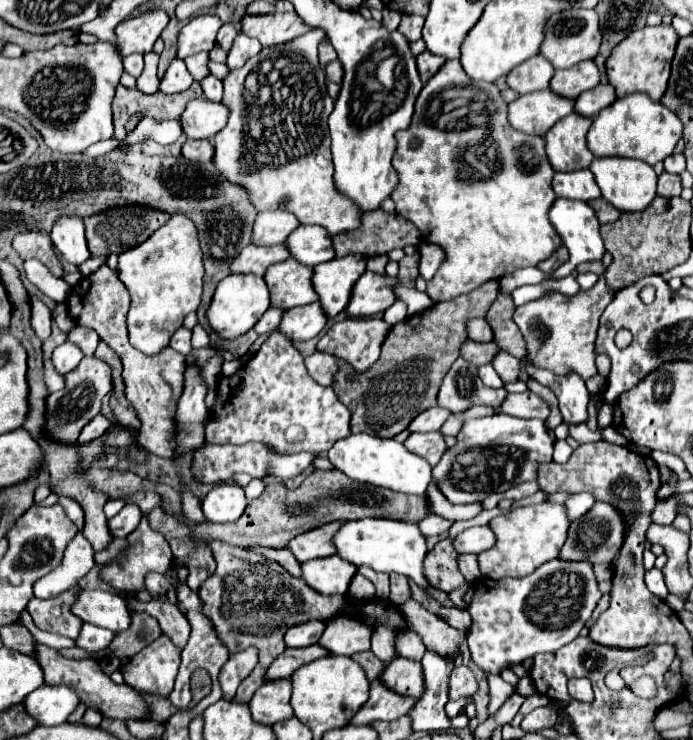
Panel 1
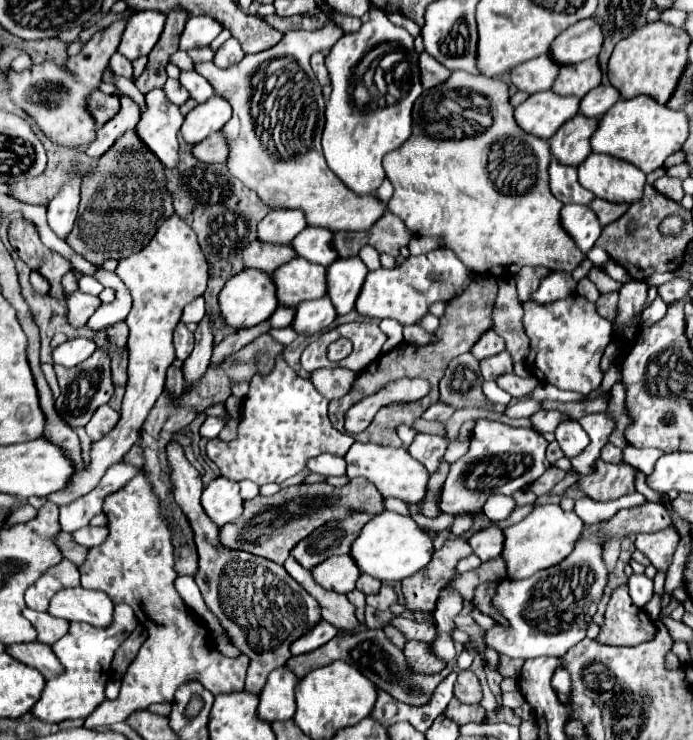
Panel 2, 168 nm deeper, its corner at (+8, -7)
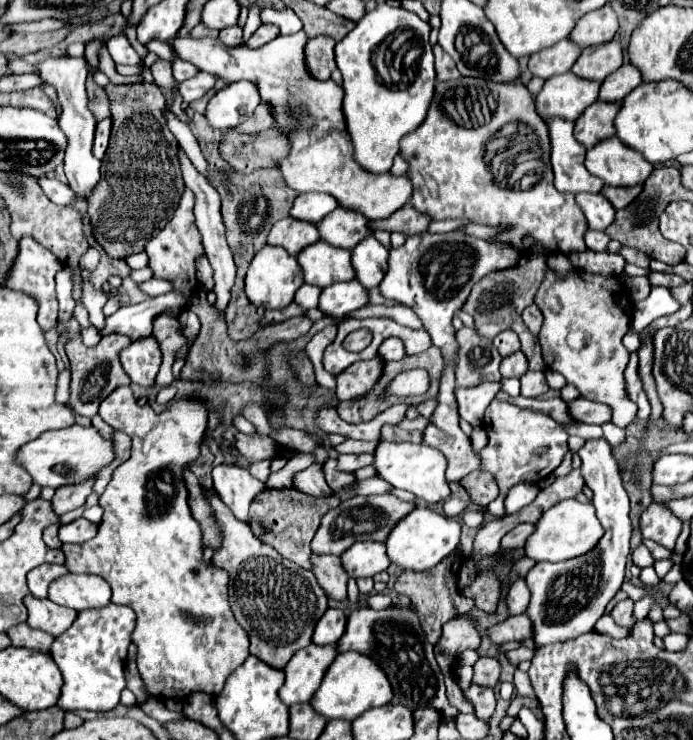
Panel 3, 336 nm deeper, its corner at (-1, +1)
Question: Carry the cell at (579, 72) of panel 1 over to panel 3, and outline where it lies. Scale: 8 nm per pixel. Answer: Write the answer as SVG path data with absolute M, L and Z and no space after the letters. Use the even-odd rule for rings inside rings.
M611 40L607 44L585 48L571 70L581 78L603 82L621 64L623 64L623 48L617 40Z

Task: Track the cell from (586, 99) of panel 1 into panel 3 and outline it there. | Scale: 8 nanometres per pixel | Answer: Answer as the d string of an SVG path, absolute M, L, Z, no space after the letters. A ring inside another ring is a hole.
M623 64L619 70L615 70L609 78L601 82L601 94L599 100L605 102L621 102L633 88L637 88L643 82L641 72L633 64Z

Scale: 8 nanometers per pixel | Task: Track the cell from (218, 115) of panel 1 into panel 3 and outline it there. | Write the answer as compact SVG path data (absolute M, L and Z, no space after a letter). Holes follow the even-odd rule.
M233 82L219 90L207 104L207 120L217 130L229 130L251 118L259 106L259 90L253 82Z

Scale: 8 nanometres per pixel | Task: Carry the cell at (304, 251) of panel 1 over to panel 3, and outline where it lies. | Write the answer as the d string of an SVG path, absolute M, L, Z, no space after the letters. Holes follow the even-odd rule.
M341 206L319 222L321 240L339 248L355 248L357 242L369 236L369 232L369 220L363 214L343 210Z

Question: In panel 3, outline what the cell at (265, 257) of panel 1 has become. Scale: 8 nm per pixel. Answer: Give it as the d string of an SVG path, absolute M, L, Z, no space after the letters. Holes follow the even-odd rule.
M283 218L279 222L273 224L269 236L267 236L267 244L273 246L283 246L289 254L297 256L305 246L317 242L319 236L319 228L313 222L303 222L297 218Z

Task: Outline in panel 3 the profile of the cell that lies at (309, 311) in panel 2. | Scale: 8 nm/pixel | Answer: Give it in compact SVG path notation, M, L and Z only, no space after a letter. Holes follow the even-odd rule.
M333 282L331 286L323 288L319 298L319 308L329 316L343 316L351 310L357 310L369 302L369 292L359 286L359 282Z

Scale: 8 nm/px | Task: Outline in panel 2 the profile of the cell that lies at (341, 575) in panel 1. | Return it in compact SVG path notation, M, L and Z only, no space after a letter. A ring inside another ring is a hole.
M348 556L328 558L322 564L314 566L310 572L312 572L314 582L324 586L326 590L334 590L334 592L340 592L340 594L354 590L354 584L360 576L358 566Z

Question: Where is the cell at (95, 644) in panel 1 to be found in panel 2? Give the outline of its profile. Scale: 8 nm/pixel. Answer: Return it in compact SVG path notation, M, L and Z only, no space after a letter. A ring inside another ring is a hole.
M118 604L114 608L114 624L108 628L94 628L90 624L74 622L70 624L70 630L62 640L58 640L52 650L66 668L64 674L48 680L48 684L42 690L40 700L32 706L32 714L40 718L42 722L62 722L68 718L86 718L100 702L106 700L104 696L104 684L110 678L110 662L116 652L116 648L126 640L126 634L130 634L136 628L136 616L134 610L126 604Z

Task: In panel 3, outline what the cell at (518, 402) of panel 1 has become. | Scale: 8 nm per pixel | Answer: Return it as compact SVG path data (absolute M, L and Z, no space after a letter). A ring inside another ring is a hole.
M577 398L569 404L569 412L577 422L583 424L605 424L611 422L611 408L599 402L591 402L587 398Z

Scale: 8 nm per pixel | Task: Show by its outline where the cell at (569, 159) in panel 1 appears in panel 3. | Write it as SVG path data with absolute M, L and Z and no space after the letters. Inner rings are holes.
M603 100L593 102L585 110L585 114L577 118L577 122L575 122L575 138L585 148L591 148L591 146L599 144L605 138L615 136L613 120L615 120L619 108L621 108L619 102L603 102Z

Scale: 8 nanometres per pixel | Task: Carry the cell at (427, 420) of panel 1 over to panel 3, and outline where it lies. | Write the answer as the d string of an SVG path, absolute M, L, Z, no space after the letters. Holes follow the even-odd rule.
M481 382L479 386L471 388L457 388L455 396L459 402L459 414L471 426L479 426L483 422L485 408L501 390L501 382Z

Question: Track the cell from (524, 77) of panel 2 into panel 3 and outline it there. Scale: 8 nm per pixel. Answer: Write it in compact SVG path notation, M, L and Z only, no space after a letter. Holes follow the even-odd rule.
M565 38L541 52L535 52L529 58L529 70L535 76L541 76L547 80L555 74L569 72L571 66L575 64L575 60L579 58L579 54L581 54L581 48L575 42L571 42L569 38Z

